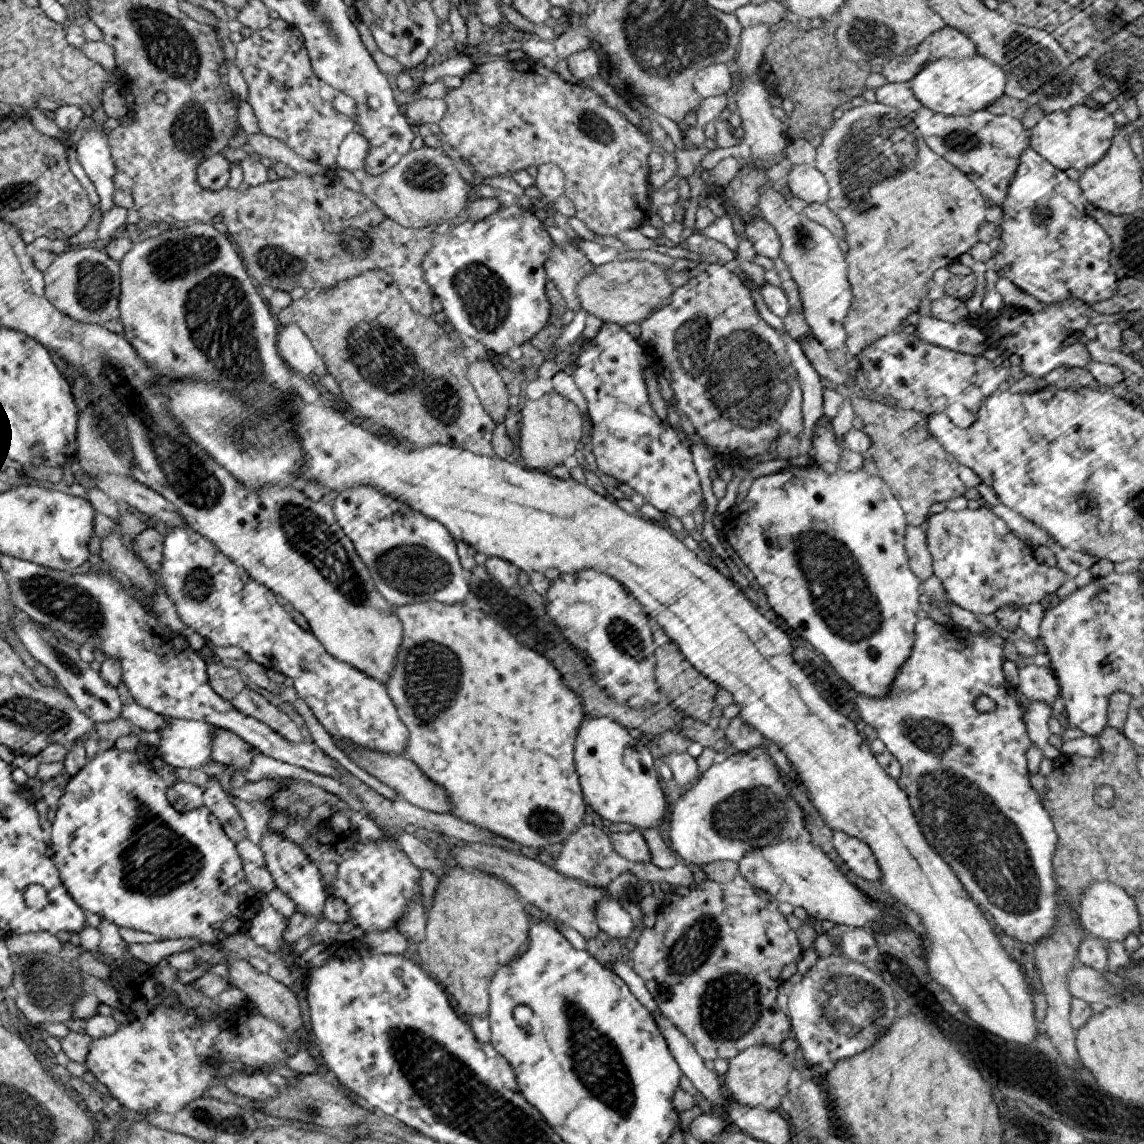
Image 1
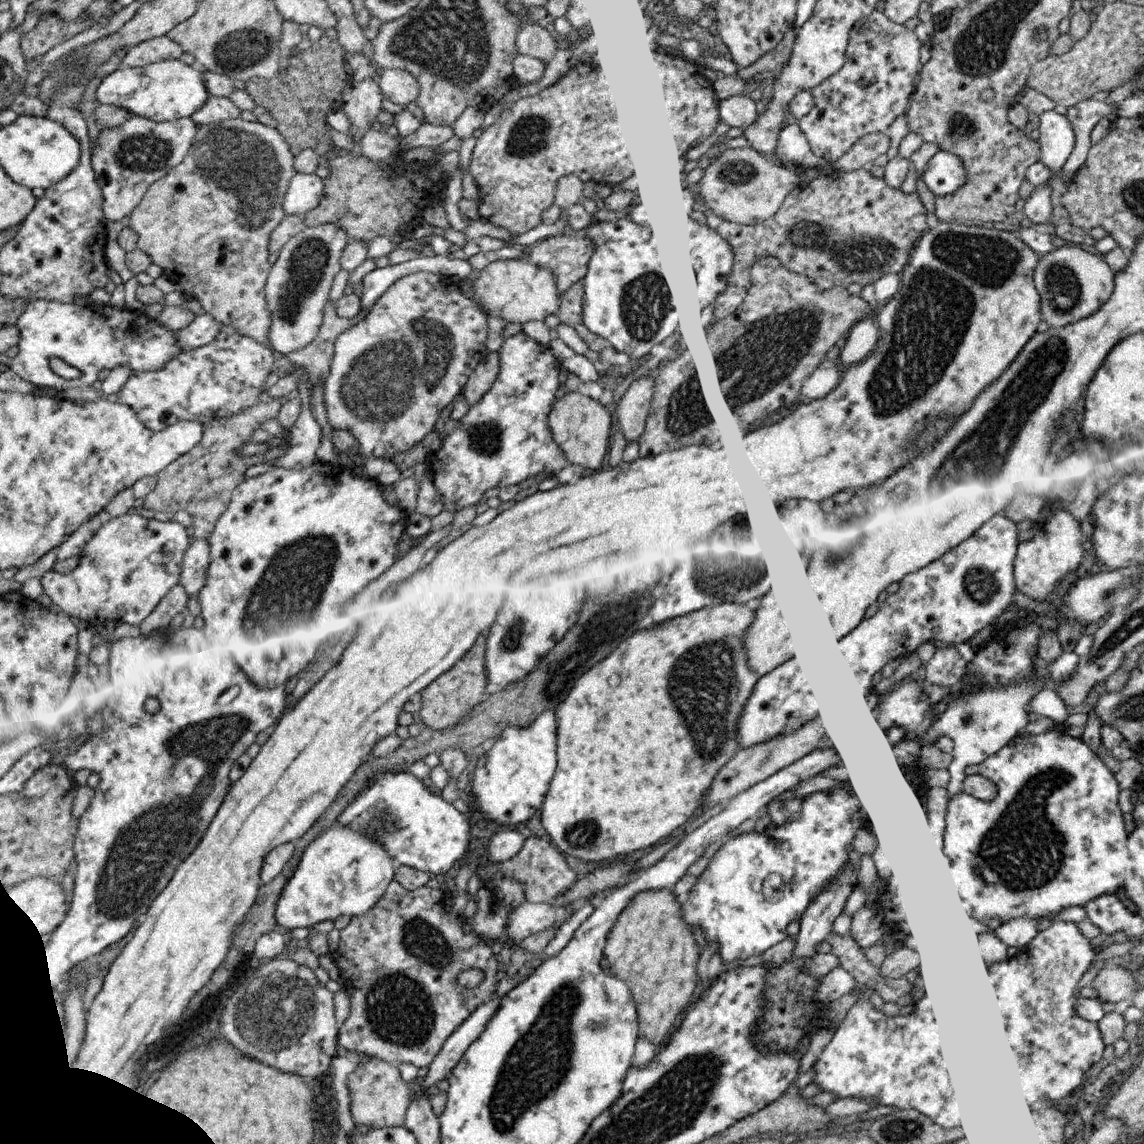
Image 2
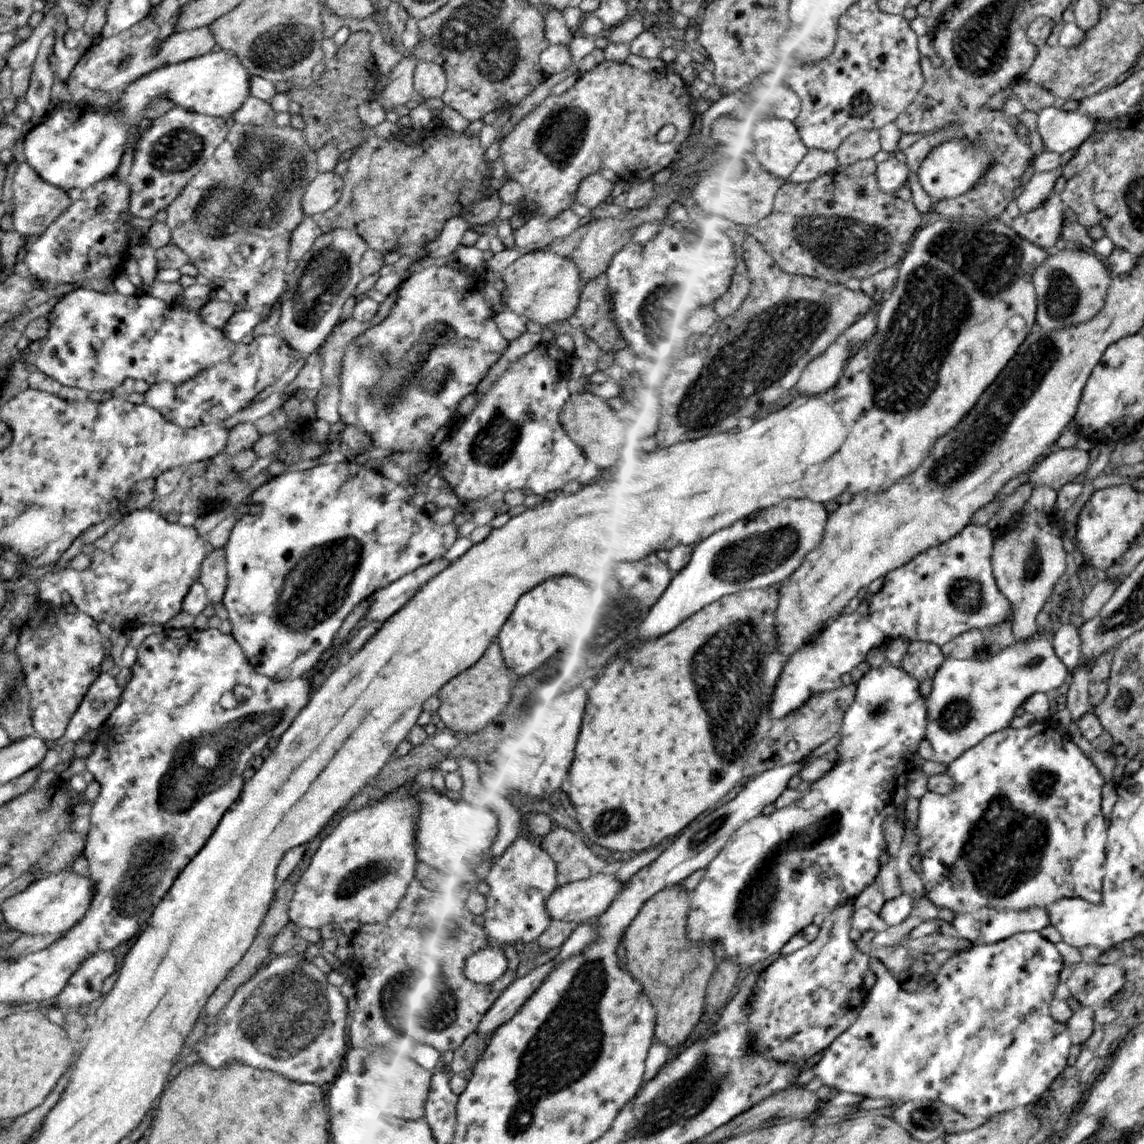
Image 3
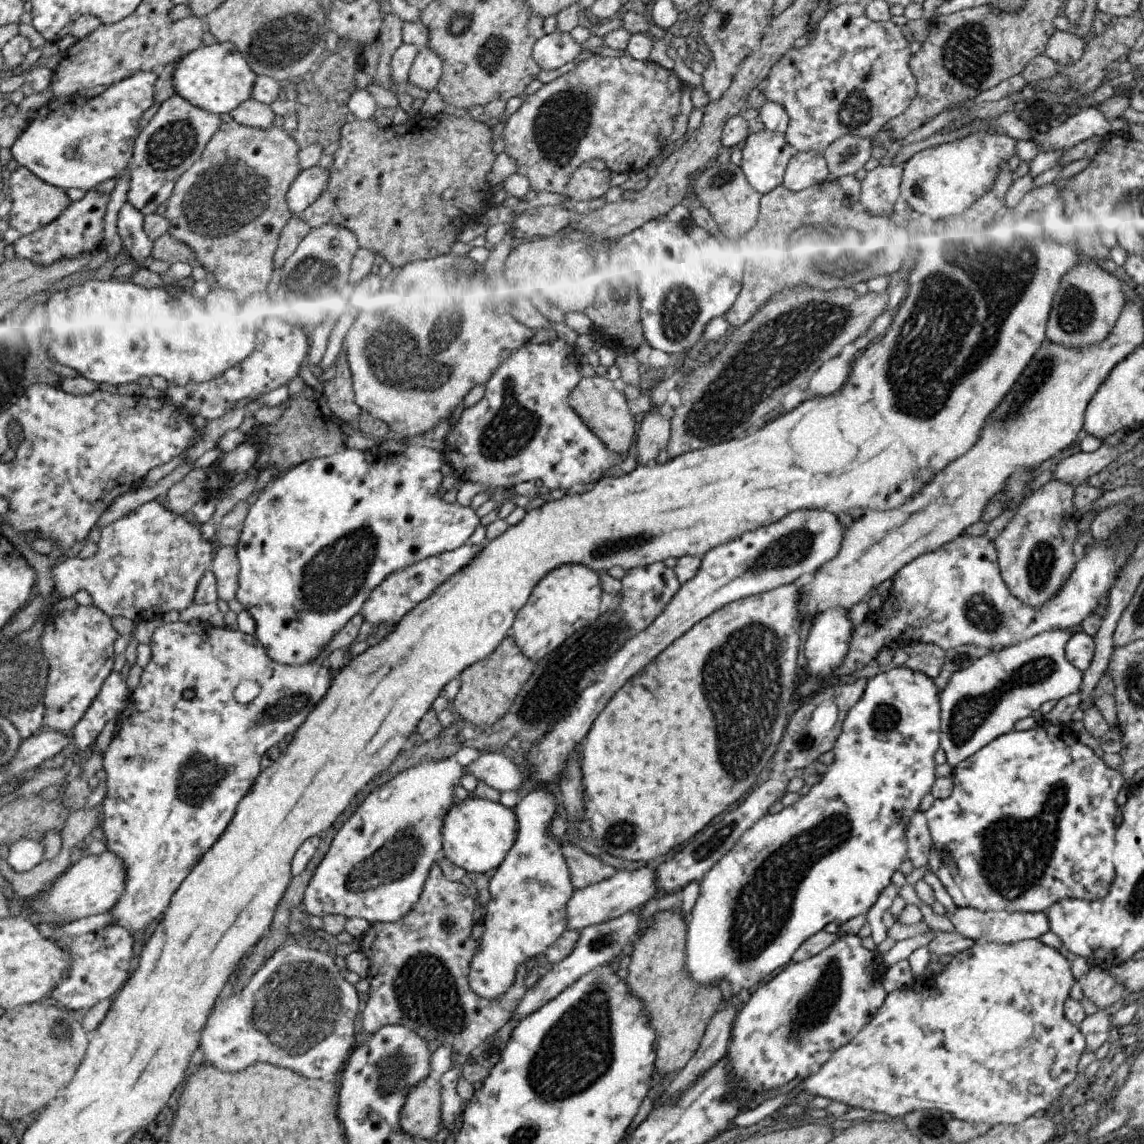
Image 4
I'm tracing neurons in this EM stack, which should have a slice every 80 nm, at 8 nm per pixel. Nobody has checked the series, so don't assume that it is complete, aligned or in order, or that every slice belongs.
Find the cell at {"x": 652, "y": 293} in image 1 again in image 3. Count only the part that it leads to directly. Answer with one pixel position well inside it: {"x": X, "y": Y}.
{"x": 542, "y": 288}

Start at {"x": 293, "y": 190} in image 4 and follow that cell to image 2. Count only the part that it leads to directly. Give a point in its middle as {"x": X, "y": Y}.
{"x": 305, "y": 191}

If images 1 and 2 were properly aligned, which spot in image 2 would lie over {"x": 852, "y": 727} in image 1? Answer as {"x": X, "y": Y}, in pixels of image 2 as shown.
{"x": 277, "y": 733}

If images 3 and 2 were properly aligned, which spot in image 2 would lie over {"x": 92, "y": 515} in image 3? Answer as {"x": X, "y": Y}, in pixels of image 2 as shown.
{"x": 68, "y": 516}

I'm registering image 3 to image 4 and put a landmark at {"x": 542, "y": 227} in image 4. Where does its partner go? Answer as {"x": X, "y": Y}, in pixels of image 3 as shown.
{"x": 549, "y": 233}

